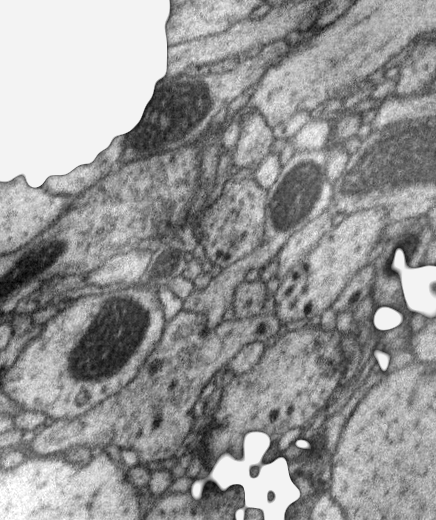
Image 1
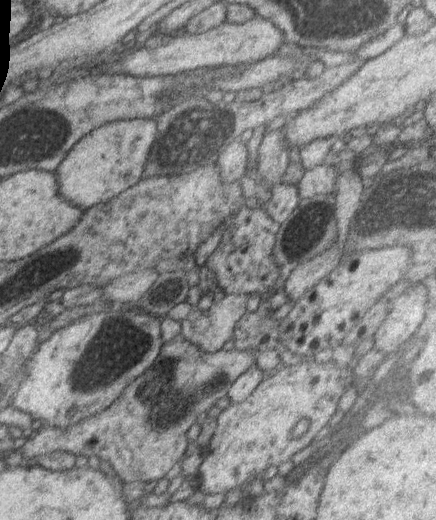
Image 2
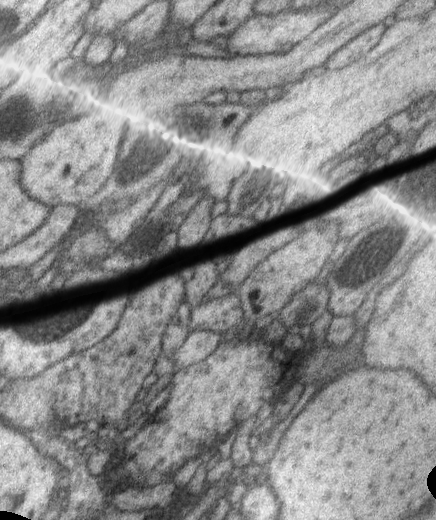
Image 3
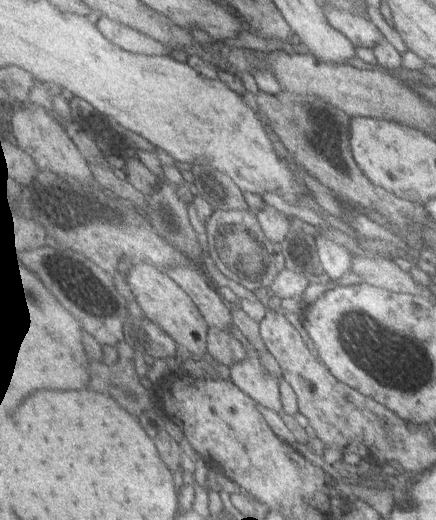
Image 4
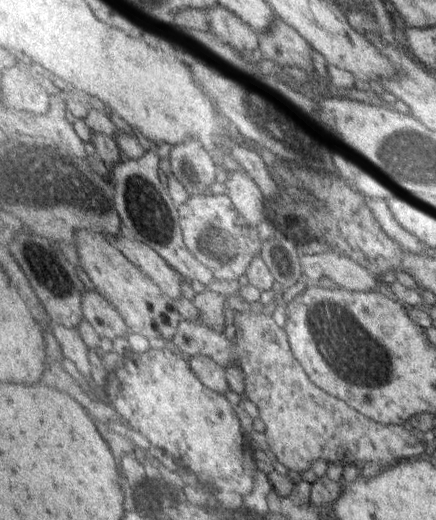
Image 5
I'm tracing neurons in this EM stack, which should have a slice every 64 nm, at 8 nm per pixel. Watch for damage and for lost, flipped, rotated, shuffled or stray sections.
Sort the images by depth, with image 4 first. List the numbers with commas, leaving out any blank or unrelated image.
4, 3, 5, 1, 2

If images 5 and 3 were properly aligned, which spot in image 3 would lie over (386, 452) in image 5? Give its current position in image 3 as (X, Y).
(20, 409)

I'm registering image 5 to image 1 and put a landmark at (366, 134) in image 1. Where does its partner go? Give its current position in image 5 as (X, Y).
(80, 146)

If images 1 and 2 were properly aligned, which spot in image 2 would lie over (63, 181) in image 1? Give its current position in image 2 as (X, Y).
(76, 194)

